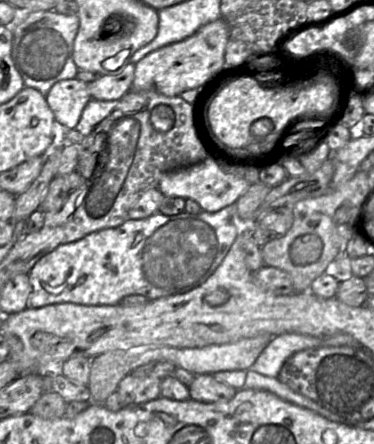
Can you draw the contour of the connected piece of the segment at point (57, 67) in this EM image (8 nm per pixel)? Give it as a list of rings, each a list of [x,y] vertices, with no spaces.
[[[31,11],[26,19],[13,29],[11,56],[26,87],[34,88],[46,96],[56,82],[77,78],[79,69],[73,60],[73,45],[78,29],[78,15],[67,16],[54,11]]]

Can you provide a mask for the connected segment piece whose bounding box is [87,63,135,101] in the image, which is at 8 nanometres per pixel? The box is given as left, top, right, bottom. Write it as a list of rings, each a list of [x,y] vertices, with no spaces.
[[[129,63],[116,75],[101,76],[87,83],[92,99],[110,101],[119,100],[132,89],[135,76],[135,64]]]

